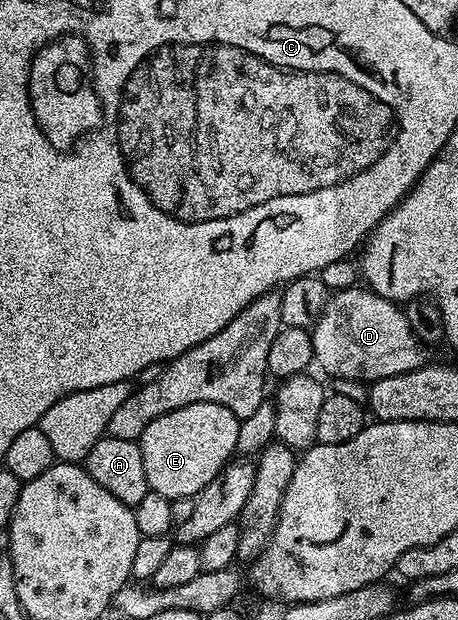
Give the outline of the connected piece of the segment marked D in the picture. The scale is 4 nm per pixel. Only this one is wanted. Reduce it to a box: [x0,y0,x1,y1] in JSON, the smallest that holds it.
[310,287,425,382]

